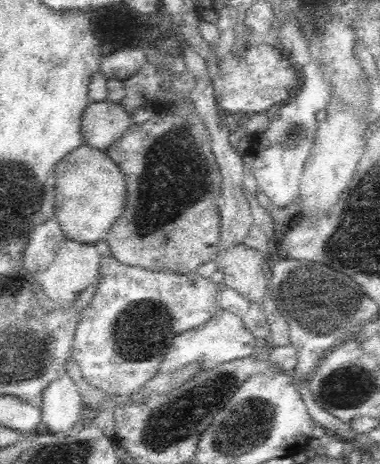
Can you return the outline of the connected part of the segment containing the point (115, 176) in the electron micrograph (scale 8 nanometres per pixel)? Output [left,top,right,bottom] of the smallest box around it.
[54,145,128,245]

